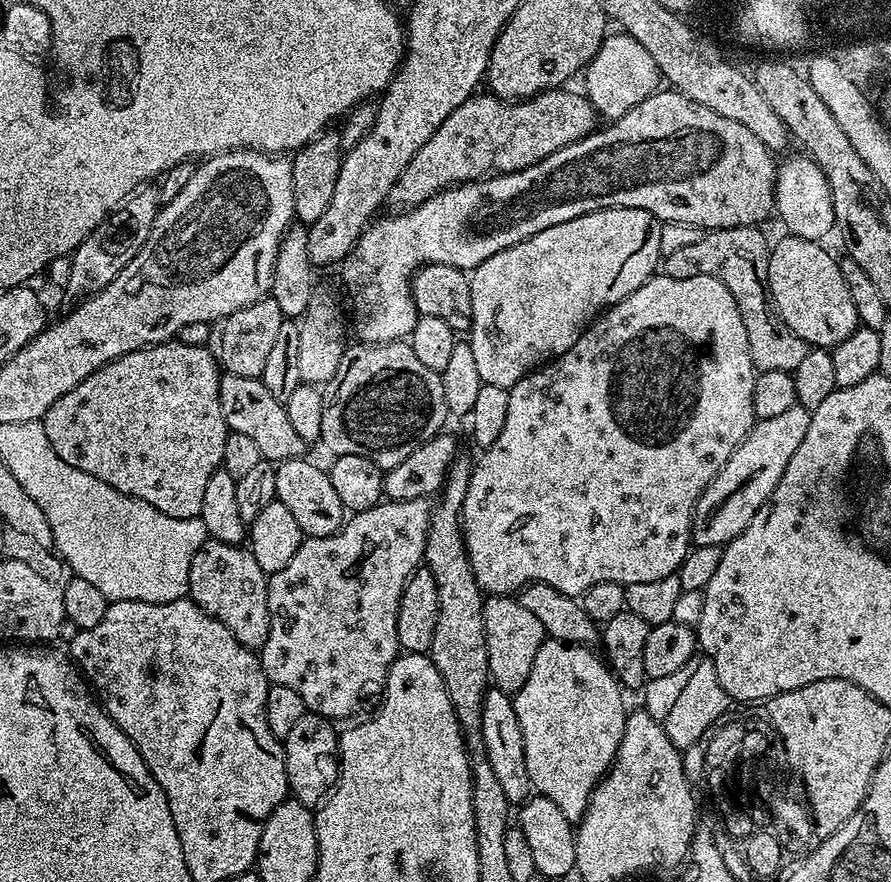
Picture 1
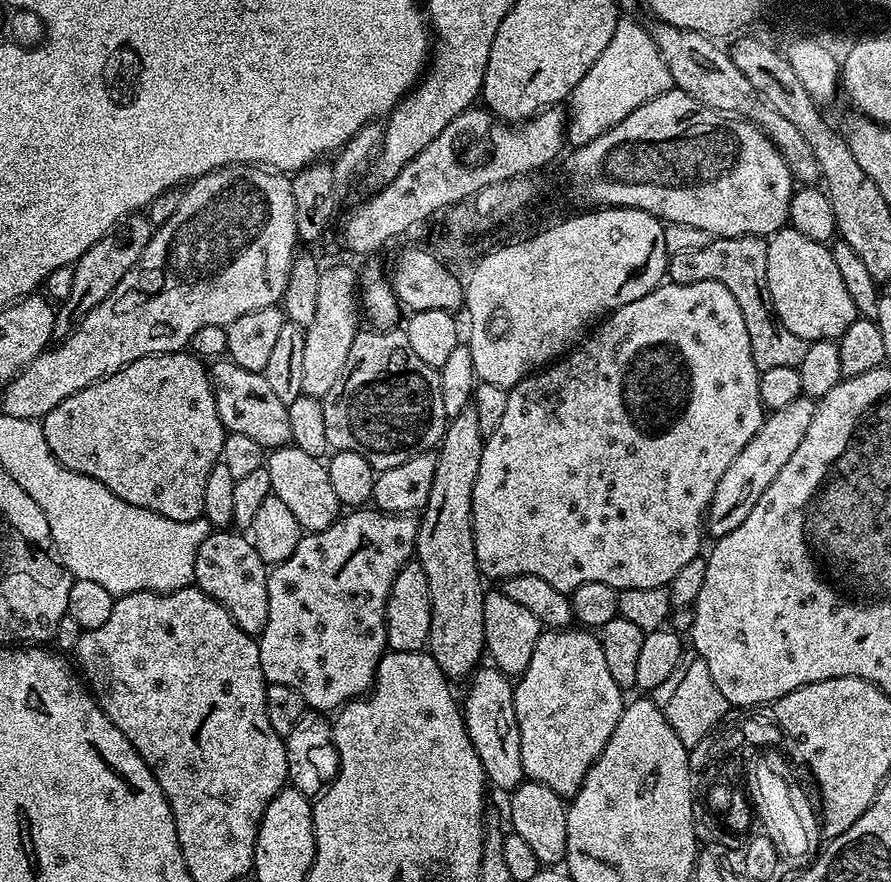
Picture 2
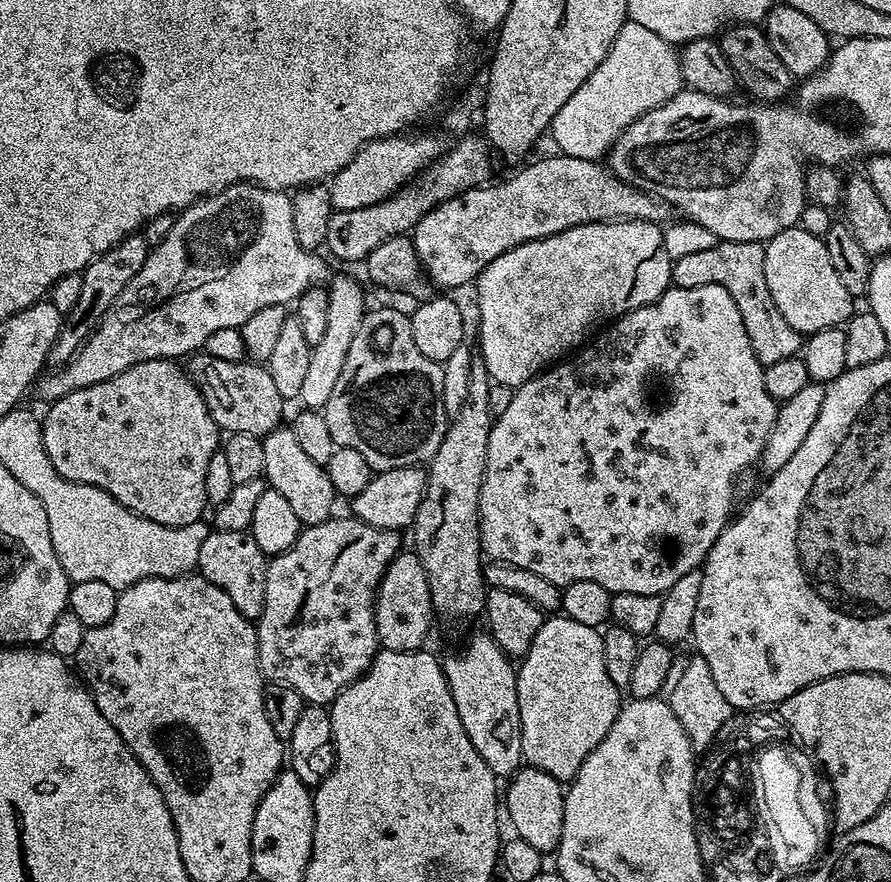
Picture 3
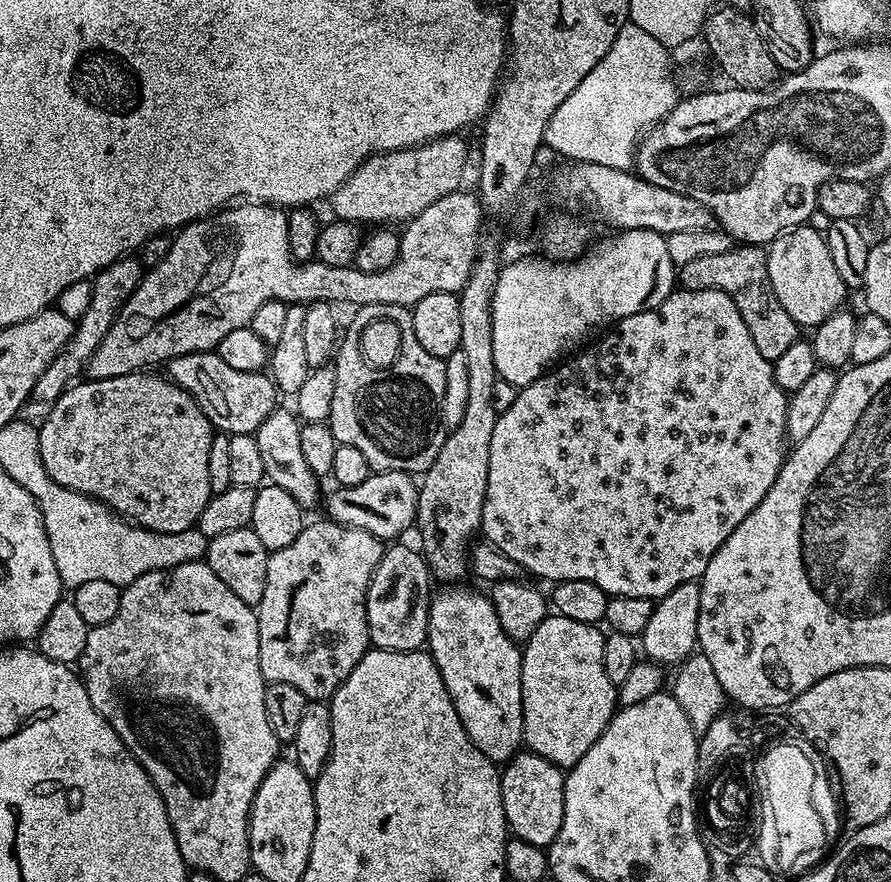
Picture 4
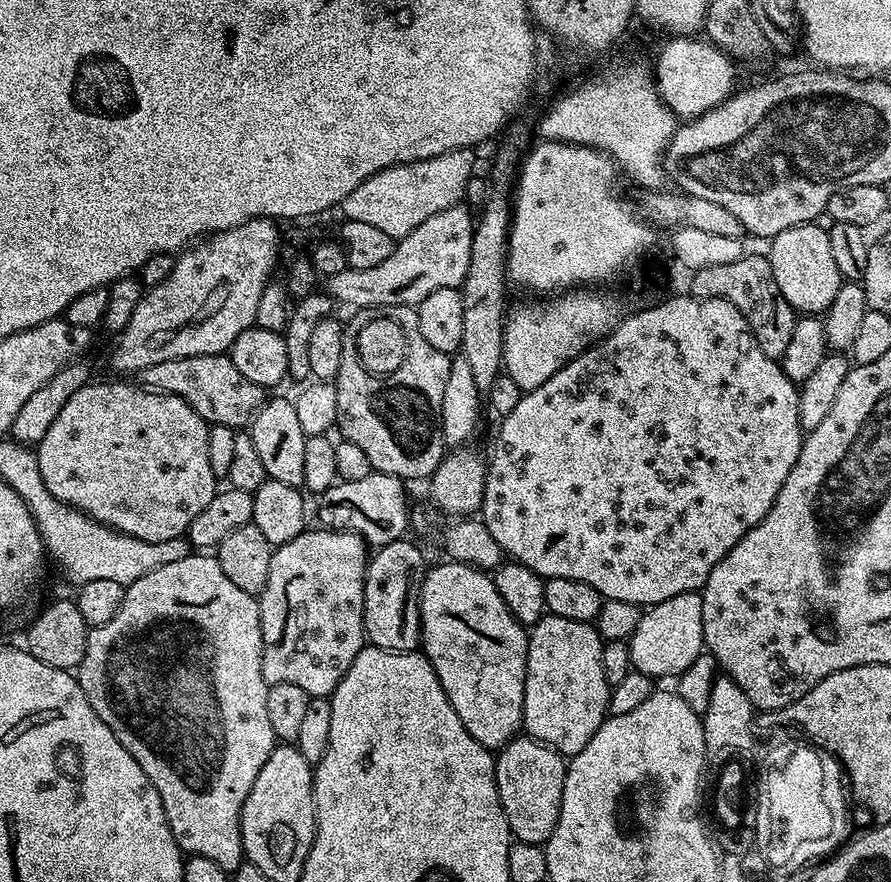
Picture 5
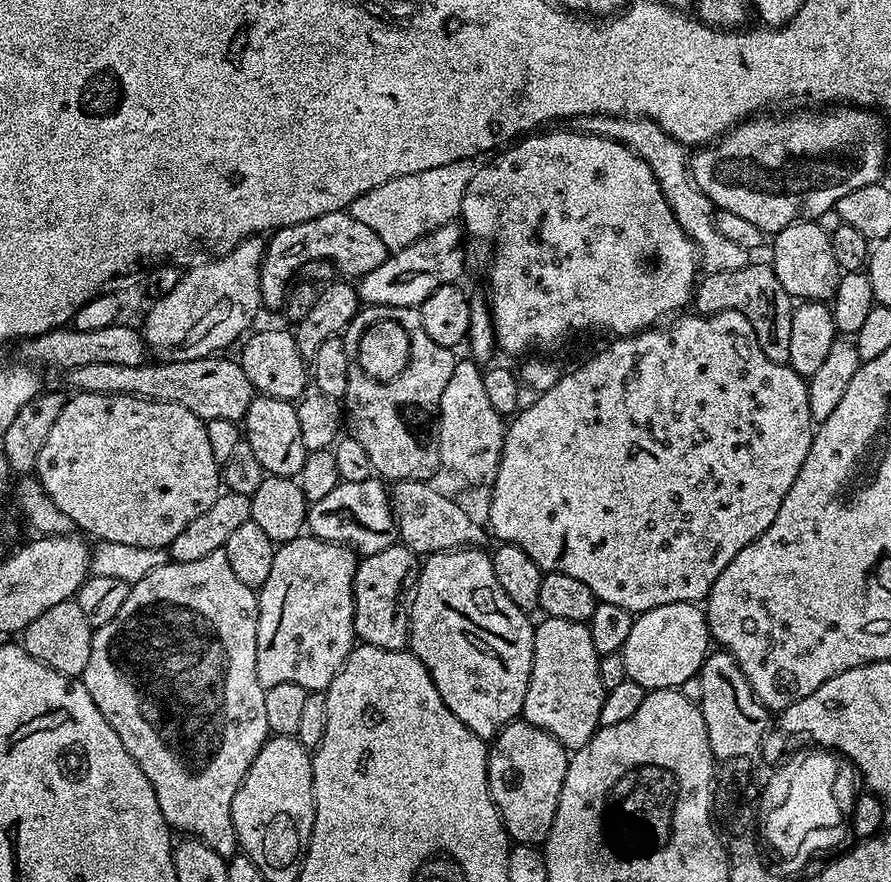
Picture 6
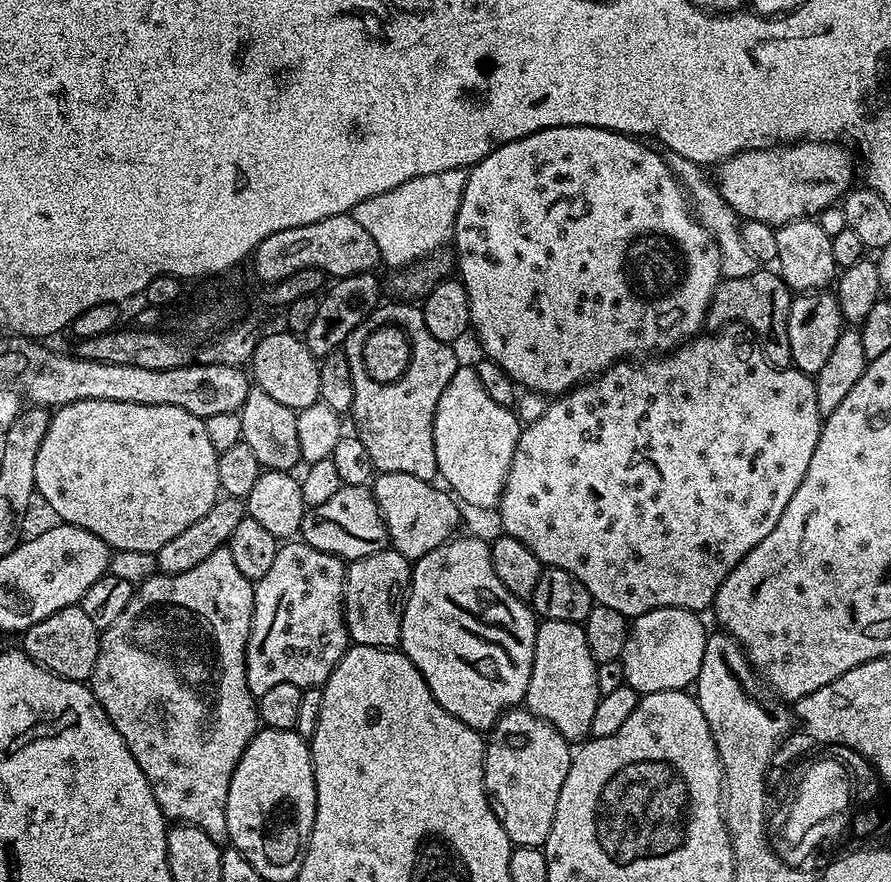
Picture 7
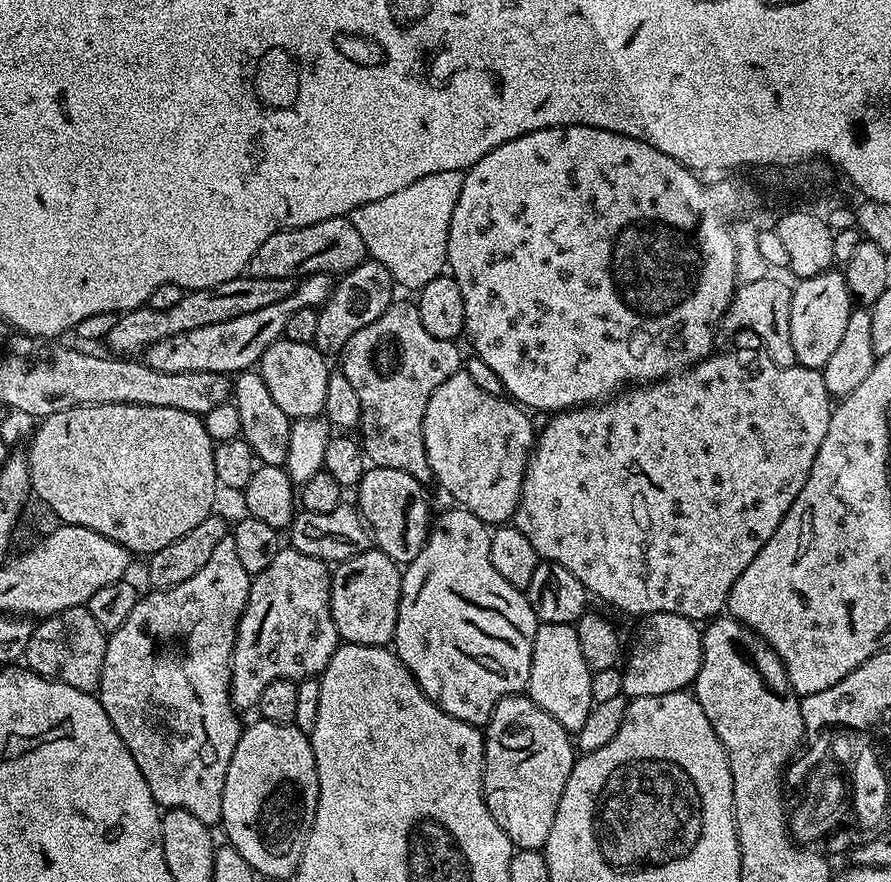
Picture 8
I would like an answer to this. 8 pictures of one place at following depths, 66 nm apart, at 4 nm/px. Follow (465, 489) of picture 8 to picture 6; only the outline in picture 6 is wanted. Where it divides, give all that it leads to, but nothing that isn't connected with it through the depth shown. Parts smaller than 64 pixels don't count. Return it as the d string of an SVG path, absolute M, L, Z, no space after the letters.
M471 358L457 359L454 374L442 390L440 403L440 462L464 480L491 481L504 445L505 421L490 406L490 397L482 386L481 365Z

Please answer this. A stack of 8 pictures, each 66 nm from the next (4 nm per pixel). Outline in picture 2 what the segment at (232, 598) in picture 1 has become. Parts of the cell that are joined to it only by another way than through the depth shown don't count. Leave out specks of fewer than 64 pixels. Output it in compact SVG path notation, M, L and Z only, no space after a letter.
M209 531L202 546L198 546L194 562L195 587L217 600L244 632L259 634L266 626L266 618L270 614L268 573L269 569L264 560L258 558L258 550L254 550L251 539L239 531Z

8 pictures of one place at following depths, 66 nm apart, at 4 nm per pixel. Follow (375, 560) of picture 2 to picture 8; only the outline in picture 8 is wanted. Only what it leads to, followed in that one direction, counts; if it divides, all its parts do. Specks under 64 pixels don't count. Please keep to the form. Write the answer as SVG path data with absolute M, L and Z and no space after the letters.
M291 546L281 547L280 552L274 554L274 562L270 562L270 566L266 566L266 570L259 572L253 579L232 651L232 703L237 709L255 709L258 698L262 698L262 690L266 690L270 682L299 682L319 677L326 670L334 650L341 643L330 610L331 589L332 574L329 565L318 558L299 553Z

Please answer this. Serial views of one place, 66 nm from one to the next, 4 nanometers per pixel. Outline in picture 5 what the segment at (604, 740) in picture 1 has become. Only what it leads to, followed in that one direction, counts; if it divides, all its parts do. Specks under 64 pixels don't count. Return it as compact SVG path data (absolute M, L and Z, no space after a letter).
M541 615L537 624L528 632L528 669L524 687L523 731L540 744L552 748L565 758L577 756L594 738L594 734L609 715L610 686L602 674L602 650L605 641L592 622L570 622L570 618Z

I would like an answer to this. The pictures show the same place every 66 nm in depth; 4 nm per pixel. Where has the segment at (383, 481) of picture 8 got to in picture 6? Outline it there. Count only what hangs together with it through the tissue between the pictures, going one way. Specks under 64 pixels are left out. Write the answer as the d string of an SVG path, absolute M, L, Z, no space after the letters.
M397 480L391 485L391 509L396 519L399 543L421 558L427 558L433 552L450 552L454 548L479 545L485 529L480 529L464 513L458 501L451 500L446 493L432 486L423 480Z

